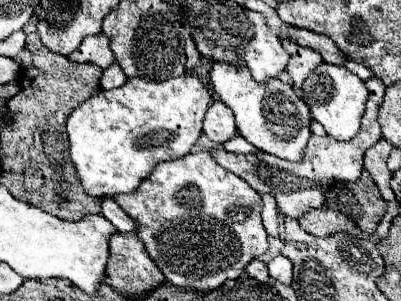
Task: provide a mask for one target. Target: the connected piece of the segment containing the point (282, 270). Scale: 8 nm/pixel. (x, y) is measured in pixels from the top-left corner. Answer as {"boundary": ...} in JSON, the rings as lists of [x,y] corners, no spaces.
{"boundary":[[[278,254],[268,262],[268,274],[270,274],[270,278],[274,278],[282,284],[290,284],[292,282],[292,262],[286,256]]]}

